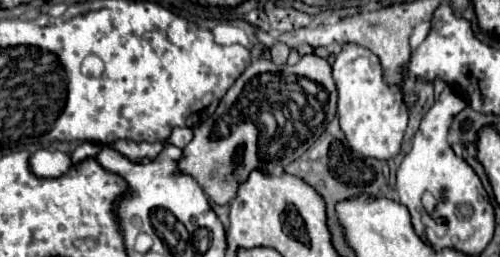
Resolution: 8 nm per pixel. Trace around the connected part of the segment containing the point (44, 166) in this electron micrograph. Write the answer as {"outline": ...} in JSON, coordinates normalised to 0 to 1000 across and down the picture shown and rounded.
{"outline":[[[74,584],[58,615],[62,669],[78,693],[118,693],[142,654],[142,615],[126,591],[98,591],[98,584]]]}

